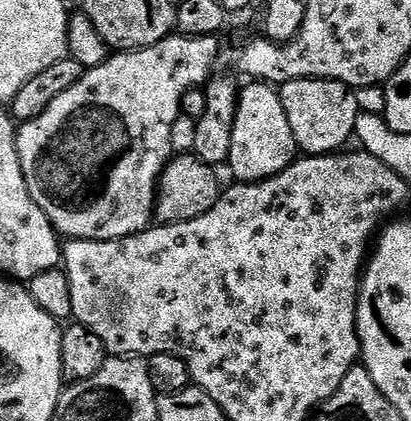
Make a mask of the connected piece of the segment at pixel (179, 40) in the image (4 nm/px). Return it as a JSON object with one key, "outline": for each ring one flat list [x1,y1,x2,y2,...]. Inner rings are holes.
{"outline":[[173,33,153,47,113,54,96,68,85,70,84,76,74,85,70,85,70,89,66,89,66,93,54,97,54,101,50,101,50,105,46,105,46,113,42,113,42,117,34,117,34,121,19,124,16,132,16,152,18,161,22,165,22,173,26,177,28,192,38,205,38,209,42,209,42,213,46,213,46,217,61,236,68,239,95,239,98,243,107,243,125,239,127,235,136,235,139,231,148,230,156,210,156,193,160,174,163,173,164,165,170,158,170,129,181,114,183,95,192,88,203,88,213,72,217,70,216,58,220,55,220,41,215,35,190,39,186,35]]}

